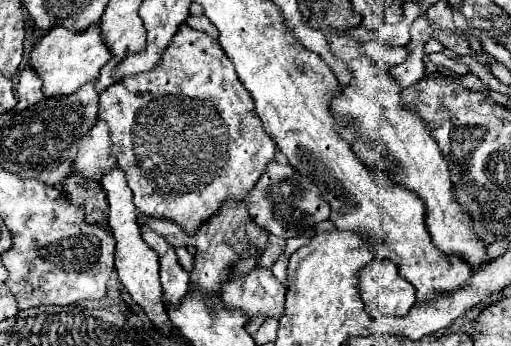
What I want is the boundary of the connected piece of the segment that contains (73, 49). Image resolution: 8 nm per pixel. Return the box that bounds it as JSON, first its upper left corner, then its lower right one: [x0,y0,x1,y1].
[28,21,110,97]

